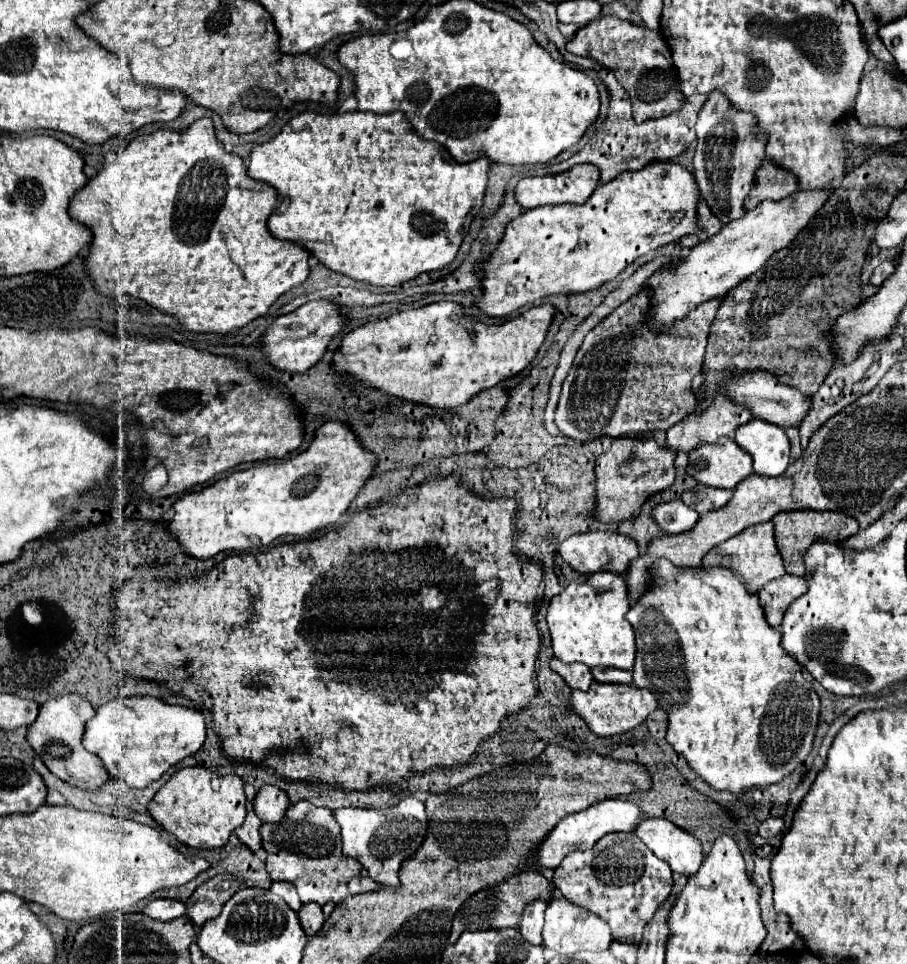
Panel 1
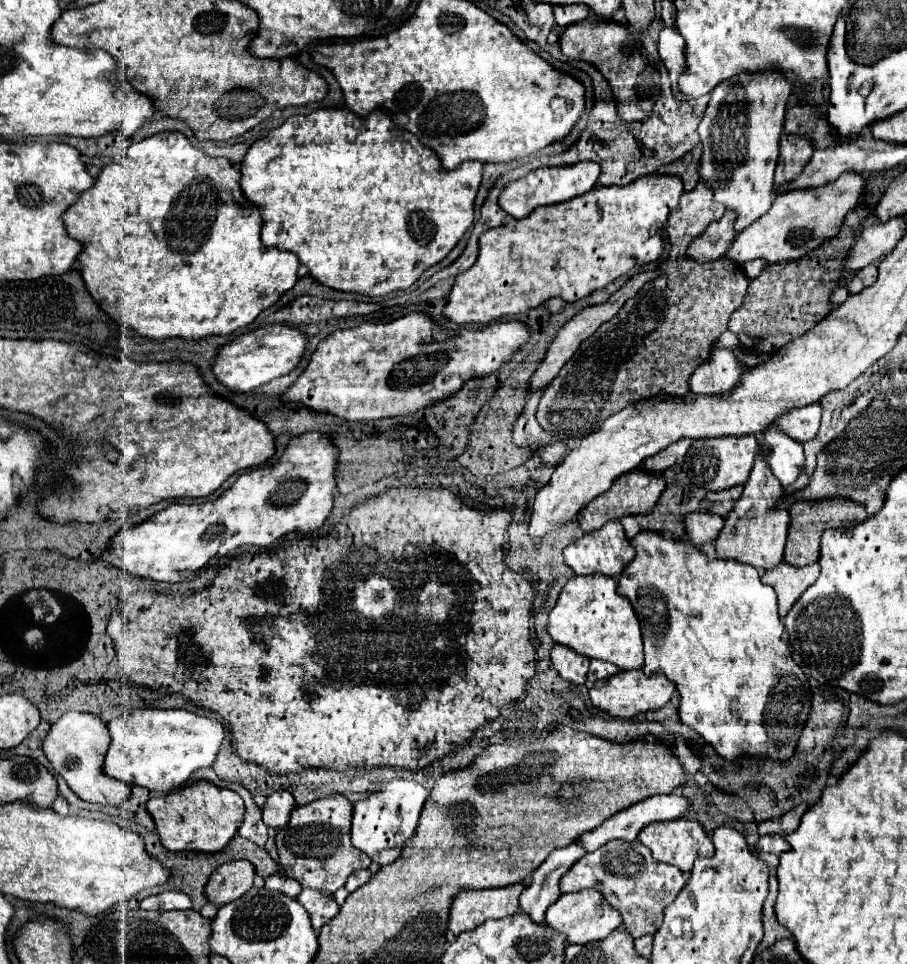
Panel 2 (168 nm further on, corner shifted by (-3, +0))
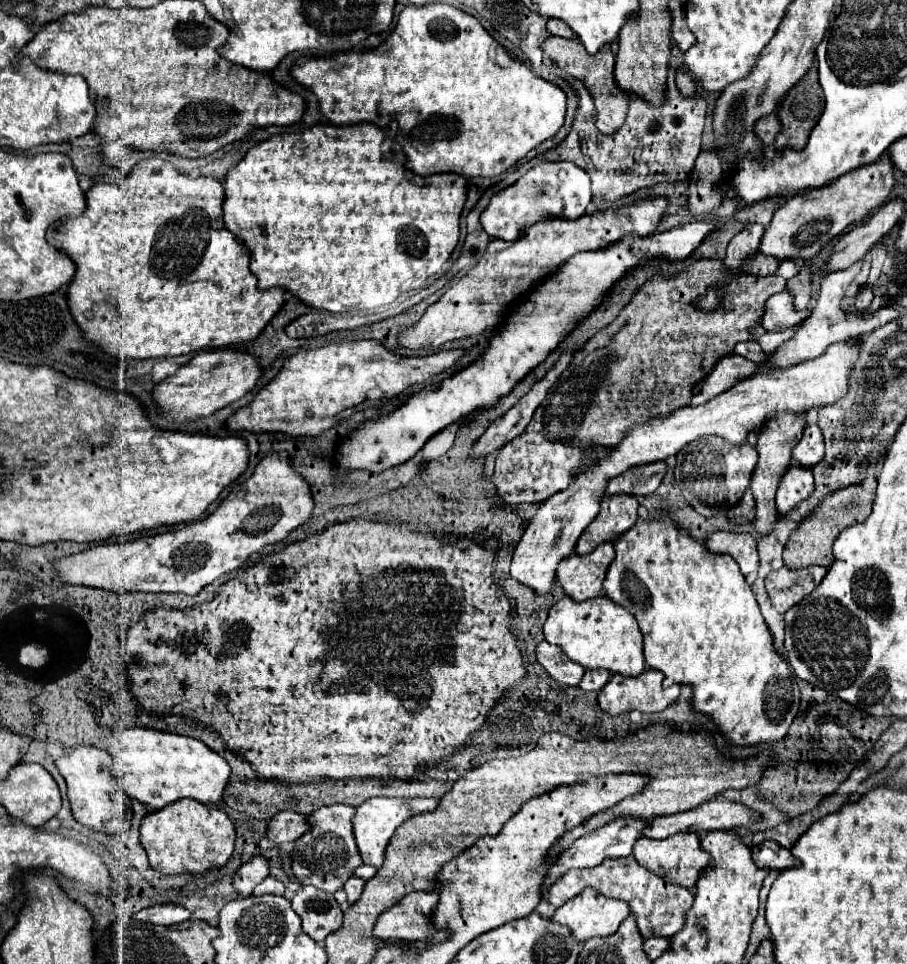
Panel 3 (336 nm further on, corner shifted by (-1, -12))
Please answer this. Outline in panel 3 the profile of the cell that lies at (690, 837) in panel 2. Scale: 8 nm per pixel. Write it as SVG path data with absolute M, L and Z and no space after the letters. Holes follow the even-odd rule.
M679 834L665 840L651 840L651 838L639 838L633 848L633 856L643 864L647 870L655 872L657 876L665 878L671 884L679 884L683 888L693 888L699 880L699 874L709 864L709 854L701 850L699 836L697 834Z

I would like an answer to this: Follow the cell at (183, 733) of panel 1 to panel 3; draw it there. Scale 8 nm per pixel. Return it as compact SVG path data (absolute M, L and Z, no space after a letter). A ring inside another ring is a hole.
M127 728L119 734L115 750L111 750L111 774L121 780L129 798L161 810L181 798L193 798L207 806L223 802L223 790L231 778L231 766L217 752L197 738L159 732L149 728Z

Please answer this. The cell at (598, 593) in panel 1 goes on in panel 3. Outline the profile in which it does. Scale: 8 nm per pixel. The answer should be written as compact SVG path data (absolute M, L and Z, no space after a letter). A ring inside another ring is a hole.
M563 596L549 610L543 634L547 642L561 646L563 652L583 668L605 668L623 676L639 676L645 670L643 636L637 620L627 608L617 606L607 596L597 596L587 602L575 602L569 596Z

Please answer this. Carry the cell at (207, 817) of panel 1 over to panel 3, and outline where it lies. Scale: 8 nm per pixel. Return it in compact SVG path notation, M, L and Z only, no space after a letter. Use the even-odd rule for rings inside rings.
M179 800L167 808L147 814L141 820L141 846L149 856L153 870L161 874L207 872L221 868L233 854L235 824L217 806L205 806L197 800Z

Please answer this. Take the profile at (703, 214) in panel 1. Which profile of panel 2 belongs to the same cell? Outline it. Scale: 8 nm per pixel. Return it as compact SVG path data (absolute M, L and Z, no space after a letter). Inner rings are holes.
M703 182L681 196L679 206L669 214L665 224L671 250L669 258L661 264L663 276L647 282L623 304L615 318L601 324L545 388L537 420L555 440L577 444L593 428L599 428L603 420L613 416L613 412L637 400L657 396L657 392L687 394L689 376L697 364L709 360L715 340L727 330L731 312L743 304L749 284L743 266L729 260L713 264L689 264L685 260L687 244L703 234L711 222L719 220L723 212L725 208L713 202L713 194Z

